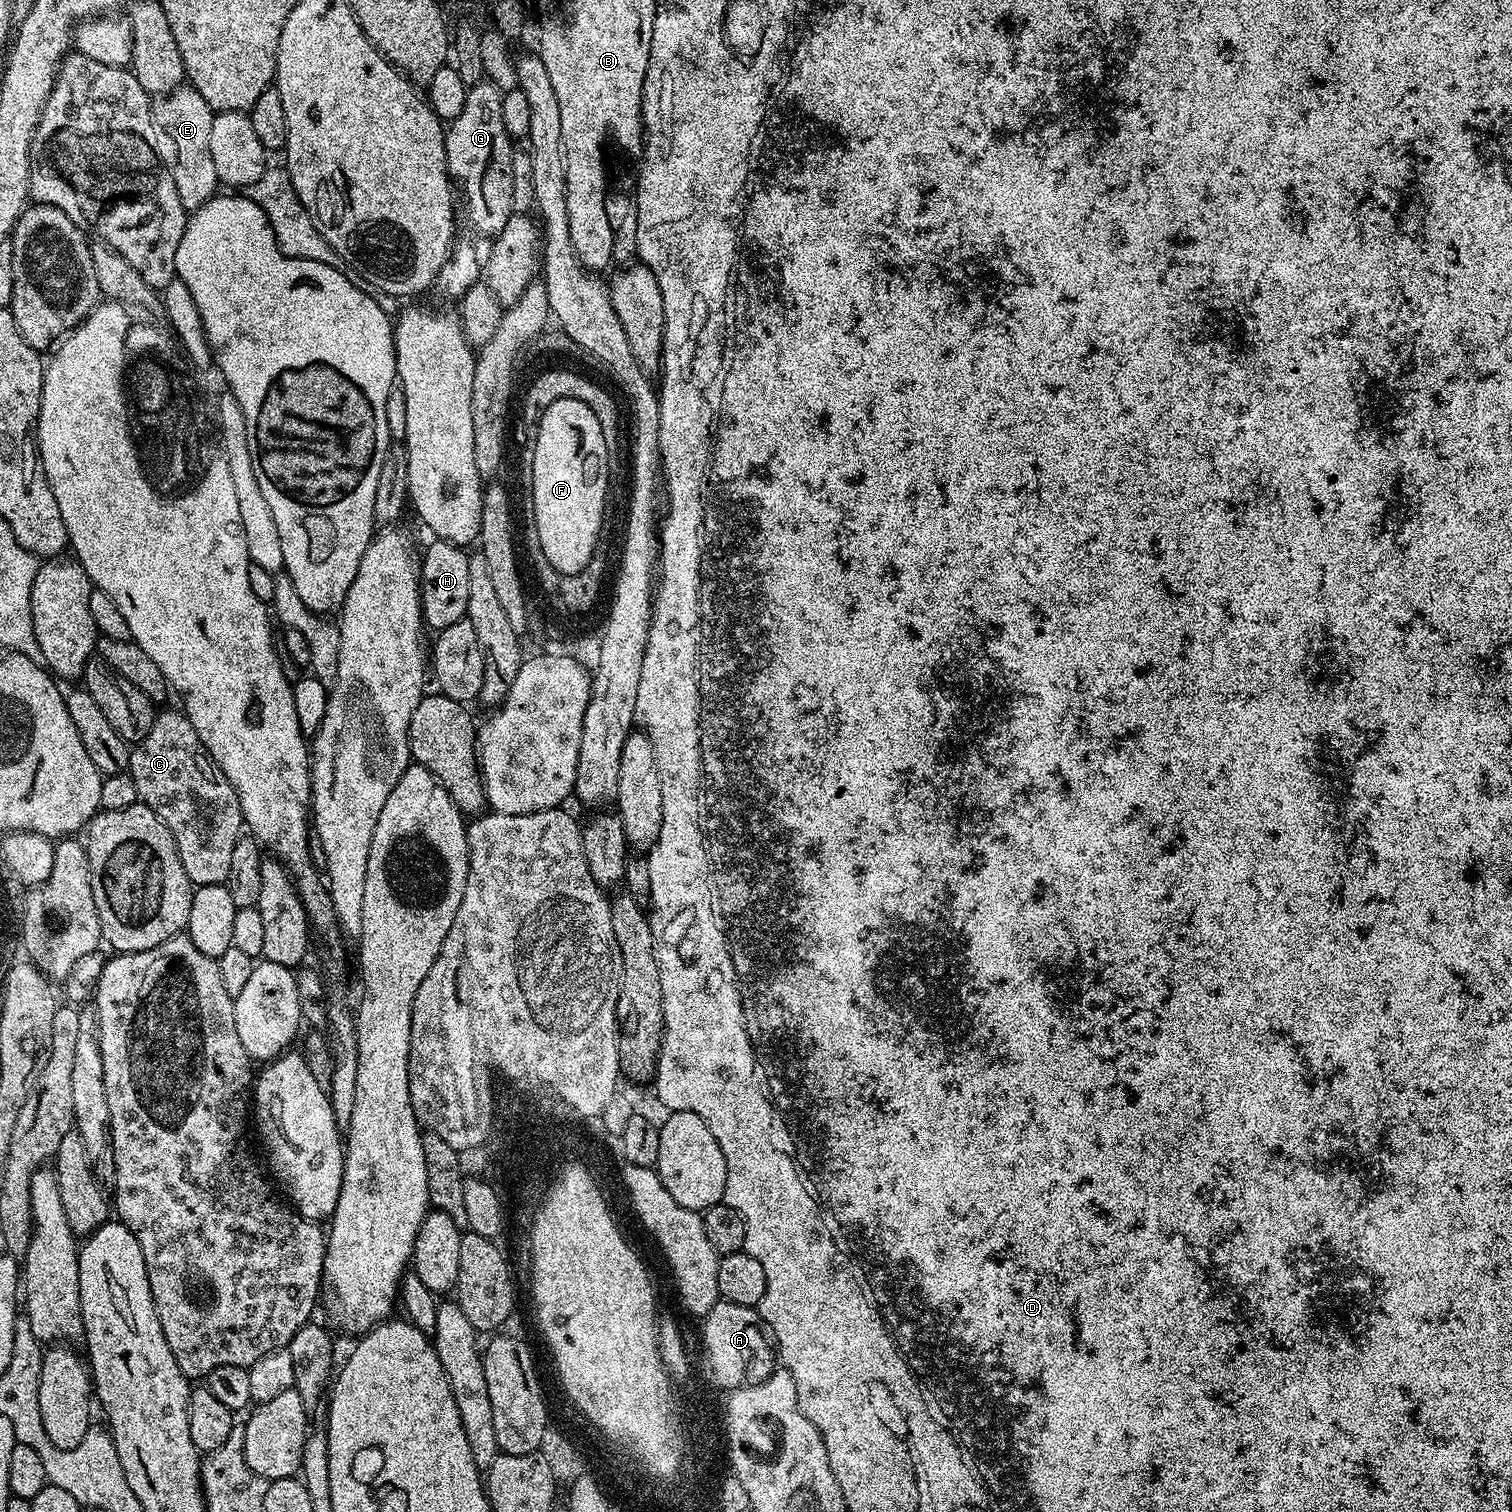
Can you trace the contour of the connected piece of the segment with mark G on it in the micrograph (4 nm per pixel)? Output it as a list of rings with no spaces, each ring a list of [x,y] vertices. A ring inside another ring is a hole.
[[[487,82],[473,83],[468,90],[468,101],[458,114],[458,118],[447,125],[444,138],[444,149],[448,155],[448,175],[458,189],[458,227],[454,232],[454,243],[448,261],[442,265],[436,275],[435,291],[449,296],[452,302],[459,301],[470,286],[481,279],[486,258],[490,258],[490,246],[494,246],[496,236],[502,234],[506,222],[512,217],[512,154],[514,141],[506,134],[502,126],[502,110],[499,105],[502,94],[496,87]]]

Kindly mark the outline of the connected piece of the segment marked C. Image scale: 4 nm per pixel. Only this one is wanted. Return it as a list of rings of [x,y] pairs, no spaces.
[[[161,711],[157,715],[154,726],[150,730],[150,734],[146,734],[146,738],[142,738],[139,744],[135,745],[128,753],[128,775],[134,778],[134,786],[138,786],[138,794],[140,795],[139,803],[145,804],[150,810],[154,810],[154,814],[158,814],[158,818],[170,830],[170,834],[174,838],[174,842],[178,846],[178,854],[182,858],[182,866],[186,870],[186,874],[190,878],[193,886],[201,884],[223,884],[227,885],[228,875],[230,874],[230,861],[234,855],[234,842],[238,835],[238,831],[244,824],[244,815],[240,809],[240,799],[238,794],[230,786],[230,782],[226,778],[226,774],[222,774],[222,770],[212,761],[212,755],[208,752],[208,748],[200,741],[198,734],[194,730],[194,726],[184,715],[183,711],[176,712]]]

